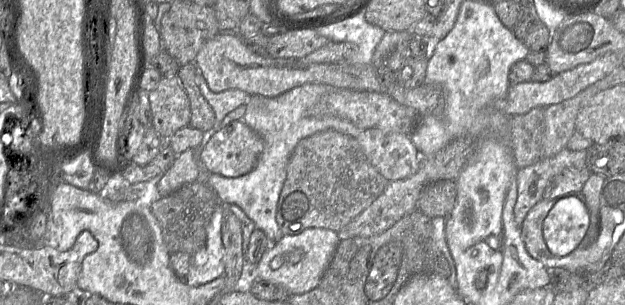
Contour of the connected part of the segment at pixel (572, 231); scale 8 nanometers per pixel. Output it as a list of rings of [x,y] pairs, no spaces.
[[[577,197],[558,199],[543,221],[543,238],[550,252],[557,256],[570,254],[583,240],[589,223],[589,211]]]

